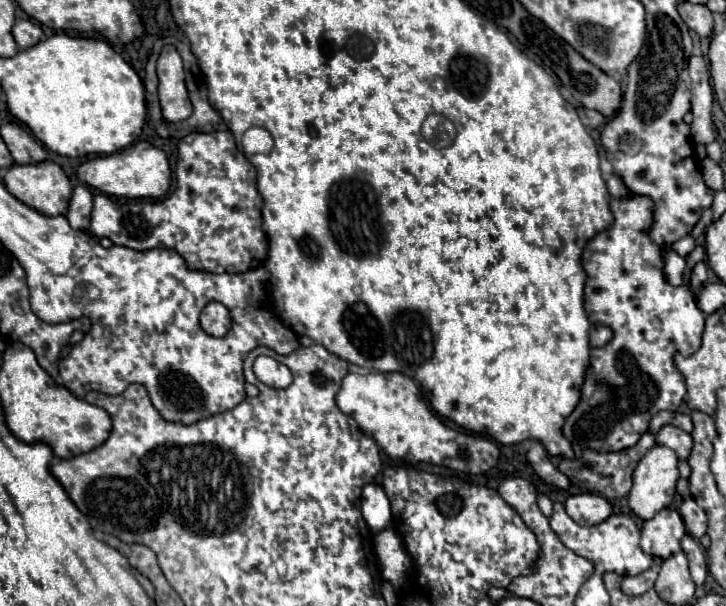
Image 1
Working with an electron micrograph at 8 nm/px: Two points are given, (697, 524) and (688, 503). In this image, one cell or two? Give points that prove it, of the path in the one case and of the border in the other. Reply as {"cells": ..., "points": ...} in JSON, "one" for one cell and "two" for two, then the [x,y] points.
{"cells":"one","points":[[695,522]]}

